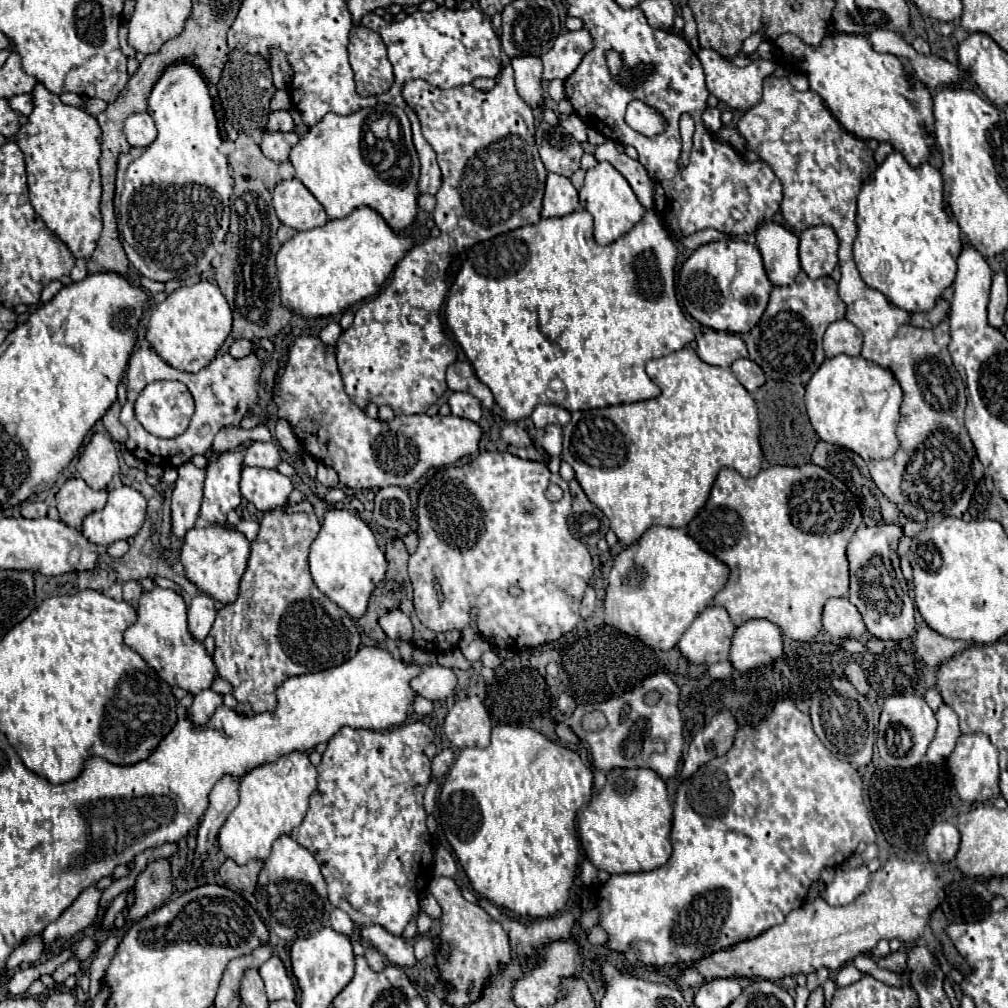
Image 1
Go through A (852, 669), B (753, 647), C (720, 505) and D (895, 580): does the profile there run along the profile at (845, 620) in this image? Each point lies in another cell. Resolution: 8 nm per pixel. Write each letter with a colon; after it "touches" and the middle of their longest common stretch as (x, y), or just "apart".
A: apart
B: apart
C: touches (823, 608)
D: touches (859, 613)

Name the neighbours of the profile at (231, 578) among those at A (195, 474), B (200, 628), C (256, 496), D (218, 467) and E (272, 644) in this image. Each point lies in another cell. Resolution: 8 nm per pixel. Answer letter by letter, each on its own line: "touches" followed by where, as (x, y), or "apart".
A: touches (188, 530)
B: touches (207, 594)
C: apart
D: touches (214, 523)
E: touches (242, 576)

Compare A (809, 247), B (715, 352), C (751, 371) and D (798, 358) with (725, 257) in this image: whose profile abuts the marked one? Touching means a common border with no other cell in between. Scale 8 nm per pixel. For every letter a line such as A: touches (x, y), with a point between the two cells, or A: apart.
A: apart
B: touches (724, 330)
C: apart
D: touches (762, 313)

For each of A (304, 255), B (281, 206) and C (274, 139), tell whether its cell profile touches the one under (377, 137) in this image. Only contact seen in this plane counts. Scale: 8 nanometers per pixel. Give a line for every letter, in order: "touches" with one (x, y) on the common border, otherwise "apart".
A: touches (376, 212)
B: touches (314, 196)
C: touches (294, 146)

